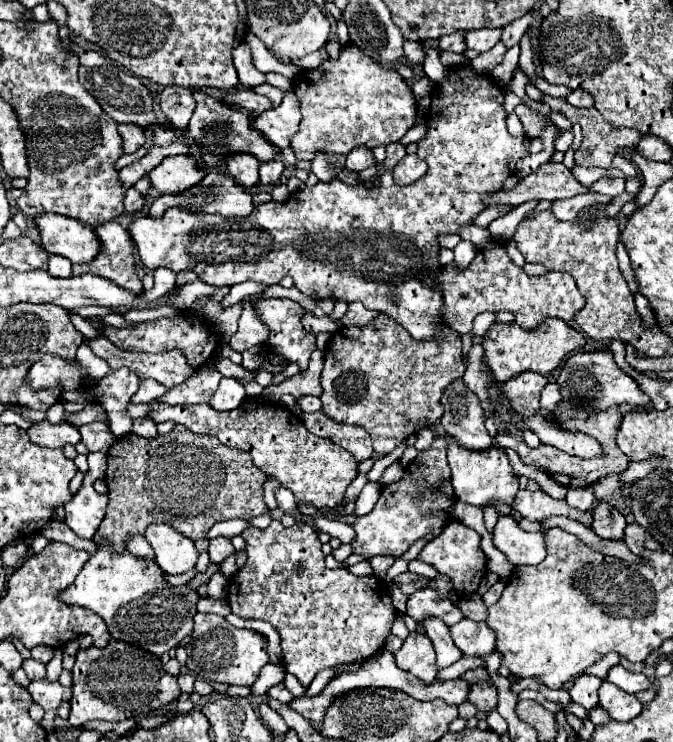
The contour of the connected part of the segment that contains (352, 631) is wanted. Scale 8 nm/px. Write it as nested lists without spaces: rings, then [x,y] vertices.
[[[272,520],[272,524],[264,530],[246,528],[242,532],[246,540],[246,566],[238,570],[228,588],[228,604],[232,612],[240,618],[258,618],[270,622],[280,638],[282,638],[282,664],[284,670],[294,674],[302,686],[310,686],[316,672],[324,668],[332,668],[344,662],[368,660],[376,652],[380,652],[390,634],[392,620],[396,616],[396,608],[390,598],[388,584],[378,580],[376,576],[354,576],[344,568],[328,570],[324,566],[324,552],[320,550],[318,532],[308,524],[294,524],[290,528],[282,526],[280,520]]]

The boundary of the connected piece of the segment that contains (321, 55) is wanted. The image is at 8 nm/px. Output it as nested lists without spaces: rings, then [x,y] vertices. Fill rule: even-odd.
[[[325,47],[312,52],[305,56],[304,58],[294,60],[291,63],[302,68],[302,69],[314,69],[317,68],[322,62],[329,58],[329,54],[326,51]]]

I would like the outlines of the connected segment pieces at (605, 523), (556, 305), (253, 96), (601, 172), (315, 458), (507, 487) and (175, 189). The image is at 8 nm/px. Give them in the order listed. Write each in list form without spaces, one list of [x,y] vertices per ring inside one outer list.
[[[600,502],[594,510],[592,510],[594,522],[592,522],[592,530],[604,538],[604,540],[624,540],[624,528],[626,528],[626,520],[624,516],[608,506],[606,502]]]
[[[496,242],[492,248],[478,250],[466,270],[458,270],[454,264],[444,266],[438,280],[444,294],[444,320],[448,320],[450,328],[460,334],[472,332],[472,322],[480,312],[506,310],[516,316],[518,326],[524,330],[536,330],[548,316],[570,322],[574,314],[584,308],[584,296],[568,272],[526,276],[524,270],[514,266],[508,258],[502,242]]]
[[[238,90],[238,92],[232,92],[224,98],[226,104],[236,104],[240,108],[246,108],[248,112],[252,114],[262,114],[266,112],[268,108],[272,108],[272,102],[266,98],[266,96],[260,96],[256,94],[254,90]]]
[[[574,164],[574,168],[570,170],[572,172],[572,176],[584,186],[584,188],[590,188],[596,180],[600,180],[602,177],[608,178],[625,178],[624,173],[618,169],[610,168],[609,170],[603,168],[582,168],[582,166],[578,166],[578,164]]]
[[[260,396],[246,398],[246,402],[236,410],[218,412],[210,404],[192,406],[170,406],[160,400],[152,400],[148,418],[154,422],[172,420],[182,424],[196,434],[216,436],[222,444],[230,448],[240,448],[252,452],[254,464],[258,464],[266,474],[272,474],[286,486],[300,506],[308,504],[314,508],[338,506],[344,498],[348,484],[358,474],[358,462],[344,448],[332,440],[310,434],[304,424],[300,424],[298,414],[284,408],[280,402],[266,402]]]
[[[450,440],[448,444],[448,464],[452,468],[452,488],[460,502],[472,504],[476,508],[496,506],[496,504],[512,504],[514,496],[520,488],[518,476],[514,474],[504,450],[488,448],[484,452],[472,452],[464,446]]]
[[[168,156],[152,168],[146,178],[160,194],[178,194],[198,184],[204,172],[196,168],[196,160],[190,156]]]

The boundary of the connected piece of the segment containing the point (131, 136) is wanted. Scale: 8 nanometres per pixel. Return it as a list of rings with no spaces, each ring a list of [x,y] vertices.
[[[118,124],[118,132],[124,138],[124,152],[136,152],[140,146],[144,146],[146,138],[144,138],[144,128],[136,126],[136,124]]]

